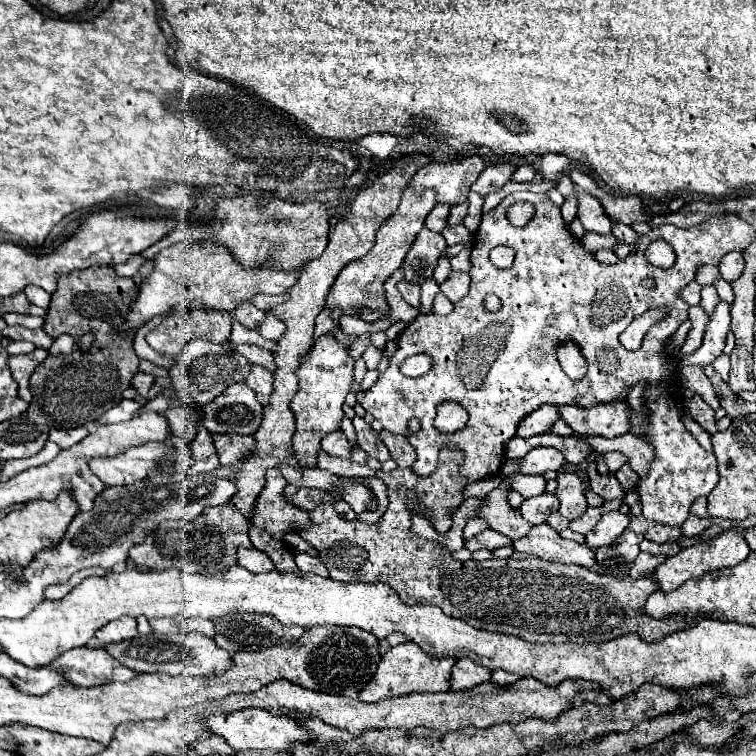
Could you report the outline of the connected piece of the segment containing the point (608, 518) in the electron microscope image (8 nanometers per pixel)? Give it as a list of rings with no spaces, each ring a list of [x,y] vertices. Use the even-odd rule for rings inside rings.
[[[614,510],[602,514],[600,522],[594,526],[590,534],[586,534],[586,544],[590,548],[600,548],[600,546],[610,546],[628,526],[628,516]]]

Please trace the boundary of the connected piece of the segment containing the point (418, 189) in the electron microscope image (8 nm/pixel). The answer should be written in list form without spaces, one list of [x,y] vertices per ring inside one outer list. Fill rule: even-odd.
[[[478,155],[450,164],[432,162],[414,174],[410,182],[410,190],[414,194],[422,194],[426,188],[432,188],[436,190],[438,204],[454,206],[458,204],[458,198],[466,198],[468,188],[474,184],[482,168],[484,168],[484,160]]]

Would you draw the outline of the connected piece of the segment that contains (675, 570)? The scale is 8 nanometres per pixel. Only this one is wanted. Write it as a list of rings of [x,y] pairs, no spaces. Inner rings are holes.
[[[732,528],[732,530],[726,530],[720,536],[716,536],[712,542],[698,542],[698,544],[694,544],[690,548],[680,550],[676,556],[668,558],[662,566],[656,568],[654,578],[656,578],[658,588],[662,592],[672,592],[690,578],[700,578],[702,574],[722,570],[722,568],[732,568],[732,566],[740,564],[742,560],[746,560],[748,554],[750,554],[750,548],[748,548],[748,544],[744,540],[744,532]]]

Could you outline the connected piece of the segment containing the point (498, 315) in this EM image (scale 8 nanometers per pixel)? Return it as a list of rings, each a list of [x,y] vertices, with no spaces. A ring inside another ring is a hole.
[[[516,192],[516,194],[510,194],[510,196],[506,196],[492,212],[488,212],[488,214],[484,214],[482,216],[482,224],[480,224],[480,228],[476,230],[476,234],[474,234],[474,248],[472,248],[472,268],[470,268],[470,278],[472,278],[472,284],[470,284],[470,292],[468,292],[468,296],[466,298],[462,298],[460,302],[456,302],[454,304],[454,310],[448,314],[448,316],[436,316],[436,314],[420,314],[412,324],[408,324],[408,328],[398,336],[398,348],[396,348],[396,352],[394,352],[394,356],[390,358],[390,366],[380,374],[380,378],[378,378],[378,382],[370,388],[370,390],[366,390],[366,392],[362,392],[362,400],[360,400],[360,406],[368,412],[368,414],[372,414],[376,420],[380,420],[382,422],[382,426],[384,426],[384,430],[388,430],[388,432],[392,432],[392,434],[404,434],[408,440],[410,440],[410,444],[416,448],[416,452],[418,452],[418,460],[414,462],[414,466],[412,466],[412,470],[420,476],[420,454],[422,454],[422,450],[424,448],[442,448],[442,446],[450,446],[452,450],[456,450],[456,452],[462,452],[464,454],[464,462],[460,464],[460,474],[466,478],[466,480],[472,480],[472,482],[478,482],[478,480],[484,480],[484,478],[490,478],[490,476],[496,476],[498,472],[500,472],[500,468],[502,468],[502,464],[504,464],[504,450],[506,450],[506,442],[510,440],[510,438],[514,438],[516,436],[516,428],[518,428],[518,424],[520,424],[520,420],[524,418],[524,416],[528,416],[530,412],[534,412],[534,410],[538,410],[540,406],[544,406],[544,404],[554,404],[554,406],[560,406],[560,404],[570,404],[570,406],[578,406],[578,408],[592,408],[592,406],[596,406],[596,404],[626,404],[628,406],[628,402],[626,402],[626,398],[622,398],[622,394],[626,392],[626,390],[632,390],[636,384],[640,384],[640,382],[644,382],[644,392],[642,392],[642,410],[634,410],[632,406],[628,406],[632,412],[632,418],[630,418],[630,432],[632,434],[636,434],[636,436],[648,436],[648,442],[652,444],[652,448],[654,448],[654,460],[652,460],[652,464],[650,464],[650,470],[648,470],[648,474],[644,476],[644,478],[640,478],[638,480],[638,484],[636,484],[636,492],[638,492],[638,496],[640,496],[640,502],[642,502],[642,514],[644,514],[644,518],[648,518],[648,520],[654,520],[654,522],[658,522],[658,524],[666,524],[666,526],[682,526],[682,522],[692,514],[690,512],[690,506],[694,504],[694,500],[698,498],[698,496],[708,496],[710,492],[712,492],[712,488],[718,484],[718,470],[716,470],[716,456],[712,454],[712,452],[706,452],[696,440],[694,440],[694,436],[684,428],[684,422],[682,422],[682,412],[684,412],[684,406],[682,406],[682,388],[680,388],[680,378],[678,378],[678,360],[674,358],[674,356],[670,356],[668,352],[666,352],[666,348],[668,348],[668,340],[670,340],[670,336],[678,330],[678,326],[688,318],[688,304],[680,298],[680,290],[688,284],[688,282],[692,282],[694,280],[694,272],[696,272],[696,268],[700,266],[700,264],[718,264],[720,262],[720,258],[724,256],[724,254],[728,254],[728,252],[732,252],[732,250],[744,250],[750,242],[752,242],[752,238],[754,238],[754,230],[752,230],[752,226],[750,224],[746,224],[746,222],[742,222],[738,216],[734,216],[734,214],[724,214],[722,218],[712,218],[710,222],[706,222],[706,226],[696,226],[694,230],[682,230],[682,228],[674,228],[674,226],[658,226],[658,228],[652,228],[652,232],[650,234],[646,234],[646,236],[640,236],[640,240],[638,240],[638,246],[636,246],[636,252],[634,254],[630,254],[626,260],[620,260],[618,264],[600,264],[590,252],[586,252],[586,250],[582,250],[582,244],[580,244],[580,240],[578,238],[574,238],[570,232],[568,232],[568,228],[566,228],[566,222],[562,220],[562,216],[560,216],[560,208],[546,196],[546,194],[534,194],[534,192]],[[514,202],[530,202],[532,206],[534,206],[534,216],[532,216],[532,220],[524,226],[524,228],[516,228],[516,226],[512,226],[510,224],[510,220],[508,220],[508,216],[506,216],[506,210],[514,204]],[[654,240],[664,240],[664,242],[668,242],[672,248],[674,248],[674,252],[676,252],[676,262],[674,262],[674,266],[668,269],[656,268],[656,266],[652,266],[646,258],[644,258],[644,252],[646,252],[646,248],[650,246],[650,242],[654,242]],[[498,244],[506,244],[506,246],[510,246],[514,252],[516,252],[516,260],[514,260],[514,266],[510,268],[510,270],[500,270],[500,268],[496,268],[492,262],[490,262],[490,258],[488,258],[488,252],[494,248],[494,246],[498,246]],[[644,280],[654,280],[654,288],[648,288],[648,286],[644,286]],[[486,294],[496,294],[500,300],[502,300],[502,308],[498,310],[498,312],[486,312],[484,310],[484,306],[482,306],[482,302],[484,302],[484,296]],[[658,308],[668,308],[668,314],[658,322],[658,324],[654,324],[650,330],[648,330],[648,346],[642,346],[640,350],[636,350],[636,352],[628,352],[628,350],[624,350],[624,346],[618,342],[618,334],[632,322],[632,318],[634,316],[638,316],[638,314],[644,314],[646,310],[658,310]],[[564,340],[572,340],[572,342],[576,342],[578,346],[580,346],[580,350],[582,350],[582,356],[586,358],[586,362],[588,362],[588,372],[586,372],[586,376],[582,378],[582,380],[578,380],[578,382],[574,382],[574,380],[570,380],[569,377],[563,372],[560,364],[558,364],[558,360],[556,360],[556,348],[564,342]],[[414,354],[428,354],[430,358],[432,358],[432,370],[428,372],[428,374],[424,374],[422,378],[408,378],[408,376],[404,376],[404,374],[400,374],[400,364],[408,358],[408,356],[414,356]],[[446,400],[452,400],[452,402],[460,402],[460,406],[464,408],[464,410],[468,410],[468,416],[470,416],[470,426],[464,426],[460,432],[454,432],[454,434],[440,434],[436,428],[434,428],[434,414],[436,414],[436,406],[440,404],[440,402],[446,402]],[[410,418],[418,418],[420,420],[420,432],[416,432],[416,434],[412,434],[412,432],[408,432],[408,420]]]

